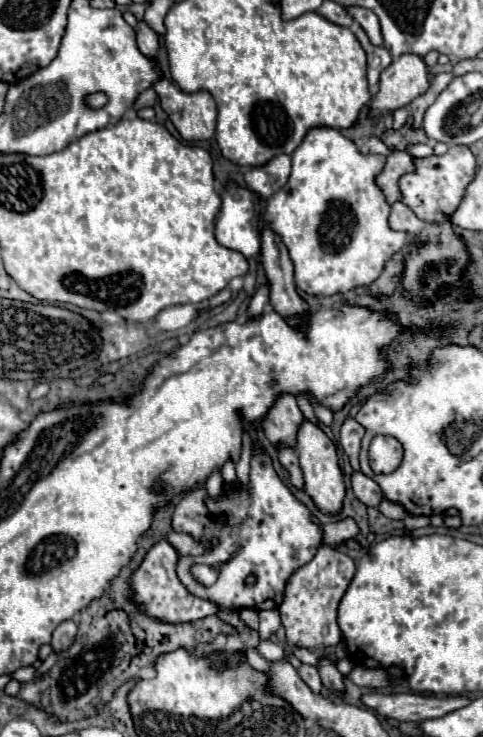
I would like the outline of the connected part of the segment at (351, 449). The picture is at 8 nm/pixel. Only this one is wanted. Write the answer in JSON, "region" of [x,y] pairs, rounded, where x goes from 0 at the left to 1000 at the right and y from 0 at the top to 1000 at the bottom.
{"region":[[[716,569],[712,577],[708,577],[708,585],[704,585],[704,604],[712,609],[712,615],[720,617],[725,623],[725,631],[733,639],[745,639],[745,631],[741,631],[741,612],[745,612],[745,598],[754,593],[754,579],[741,577],[733,569]]]}

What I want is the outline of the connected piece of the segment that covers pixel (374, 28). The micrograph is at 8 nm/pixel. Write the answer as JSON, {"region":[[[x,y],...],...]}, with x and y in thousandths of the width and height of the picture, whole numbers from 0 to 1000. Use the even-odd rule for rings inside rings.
{"region":[[[716,9],[720,20],[745,31],[745,37],[758,42],[758,47],[766,50],[766,56],[774,61],[791,61],[791,45],[787,45],[787,31],[783,31],[783,23],[766,15],[766,12],[754,12],[754,9]]]}

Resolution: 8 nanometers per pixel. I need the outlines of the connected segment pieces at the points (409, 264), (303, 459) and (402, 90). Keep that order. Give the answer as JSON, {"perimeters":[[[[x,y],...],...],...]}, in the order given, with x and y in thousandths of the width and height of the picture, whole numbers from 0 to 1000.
{"perimeters":[[[[816,275],[812,278],[812,292],[807,292],[807,308],[820,313],[845,313],[861,327],[878,327],[878,332],[870,332],[865,338],[857,338],[845,351],[841,351],[841,365],[836,365],[836,389],[845,395],[861,395],[870,403],[894,403],[899,395],[911,387],[940,387],[948,381],[948,373],[957,370],[961,360],[965,360],[965,338],[961,330],[940,319],[936,313],[936,303],[923,300],[915,305],[894,305],[894,303],[878,303],[870,300],[849,281],[841,281],[836,275]]],[[[629,571],[621,585],[617,585],[617,601],[613,601],[613,612],[621,620],[621,634],[629,642],[629,664],[634,669],[646,674],[650,685],[658,688],[663,696],[692,701],[708,693],[708,680],[712,680],[712,647],[700,631],[700,620],[696,620],[696,609],[687,604],[687,598],[671,590],[671,585],[654,577],[646,577],[642,571]]],[[[841,72],[812,83],[787,102],[787,123],[766,142],[770,156],[849,142],[890,118],[890,96],[870,75]]]]}

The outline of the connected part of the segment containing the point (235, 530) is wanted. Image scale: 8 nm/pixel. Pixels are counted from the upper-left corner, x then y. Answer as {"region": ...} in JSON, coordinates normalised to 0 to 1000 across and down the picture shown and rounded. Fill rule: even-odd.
{"region":[[[530,609],[518,634],[513,669],[489,666],[439,680],[427,666],[410,661],[373,677],[356,701],[360,720],[393,723],[406,731],[435,731],[443,737],[443,745],[418,756],[373,756],[369,783],[393,805],[422,813],[443,813],[460,829],[493,829],[497,824],[576,824],[584,818],[596,783],[617,769],[634,767],[667,737],[663,715],[646,710],[642,693],[617,682],[600,664],[576,650],[559,620]],[[406,764],[455,769],[451,788],[439,796],[427,796],[402,786],[393,769]],[[513,780],[526,780],[530,788],[513,791]]]}

